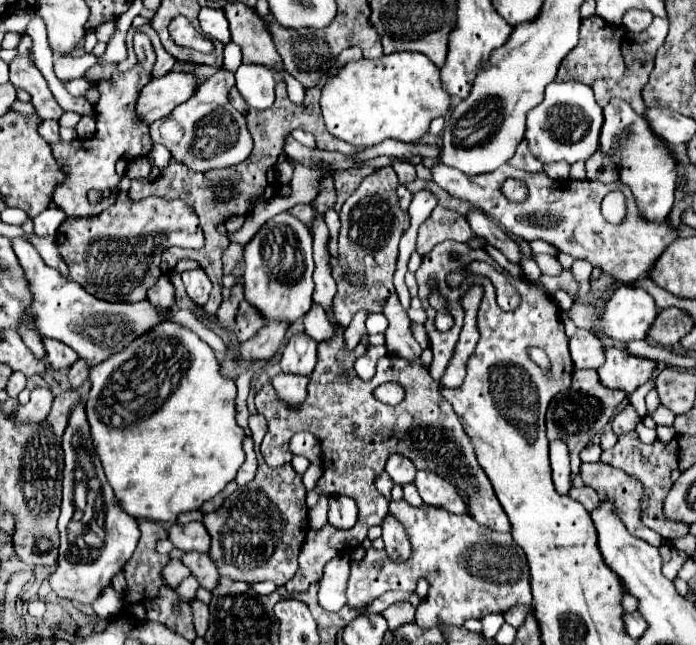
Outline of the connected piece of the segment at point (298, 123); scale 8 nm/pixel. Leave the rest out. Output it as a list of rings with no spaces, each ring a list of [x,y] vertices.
[[[322,74],[315,88],[307,88],[305,90],[305,100],[301,104],[293,104],[287,96],[285,90],[285,82],[277,84],[277,98],[275,104],[269,110],[253,110],[245,104],[245,100],[241,98],[237,88],[229,90],[229,102],[247,118],[247,126],[249,132],[255,138],[255,148],[251,152],[251,156],[237,164],[237,166],[229,166],[229,168],[217,168],[217,170],[207,170],[207,172],[195,172],[191,168],[187,168],[183,162],[175,160],[171,156],[169,164],[165,168],[153,168],[153,172],[147,178],[135,178],[131,180],[131,188],[129,188],[129,198],[133,200],[141,200],[141,198],[149,198],[149,196],[163,196],[163,198],[185,198],[185,202],[189,202],[195,210],[197,216],[201,218],[201,226],[205,232],[205,248],[201,250],[165,250],[163,260],[161,260],[161,270],[165,274],[169,274],[173,270],[173,266],[177,264],[177,260],[181,258],[191,258],[195,262],[199,262],[199,266],[207,272],[209,280],[213,282],[213,290],[209,296],[209,302],[203,306],[203,310],[207,314],[215,314],[223,302],[221,298],[221,278],[223,278],[223,262],[221,262],[221,254],[225,252],[225,248],[229,246],[229,238],[227,234],[217,232],[219,224],[225,224],[231,216],[249,216],[253,210],[253,204],[261,198],[261,200],[269,200],[277,194],[277,178],[275,176],[275,162],[279,158],[279,154],[283,152],[283,142],[285,136],[289,136],[293,130],[301,128],[307,130],[315,136],[317,146],[321,150],[333,150],[333,152],[341,152],[341,154],[357,154],[359,150],[355,146],[349,146],[347,142],[341,142],[339,138],[333,138],[323,124],[321,118],[321,108],[319,108],[319,94],[321,94],[321,86],[324,86],[327,75]]]

